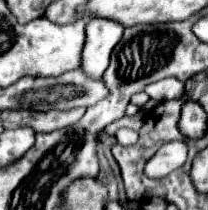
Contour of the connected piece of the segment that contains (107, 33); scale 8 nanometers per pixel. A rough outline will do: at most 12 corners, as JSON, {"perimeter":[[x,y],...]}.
{"perimeter":[[94,19],[86,23],[80,71],[100,79],[122,25]]}

